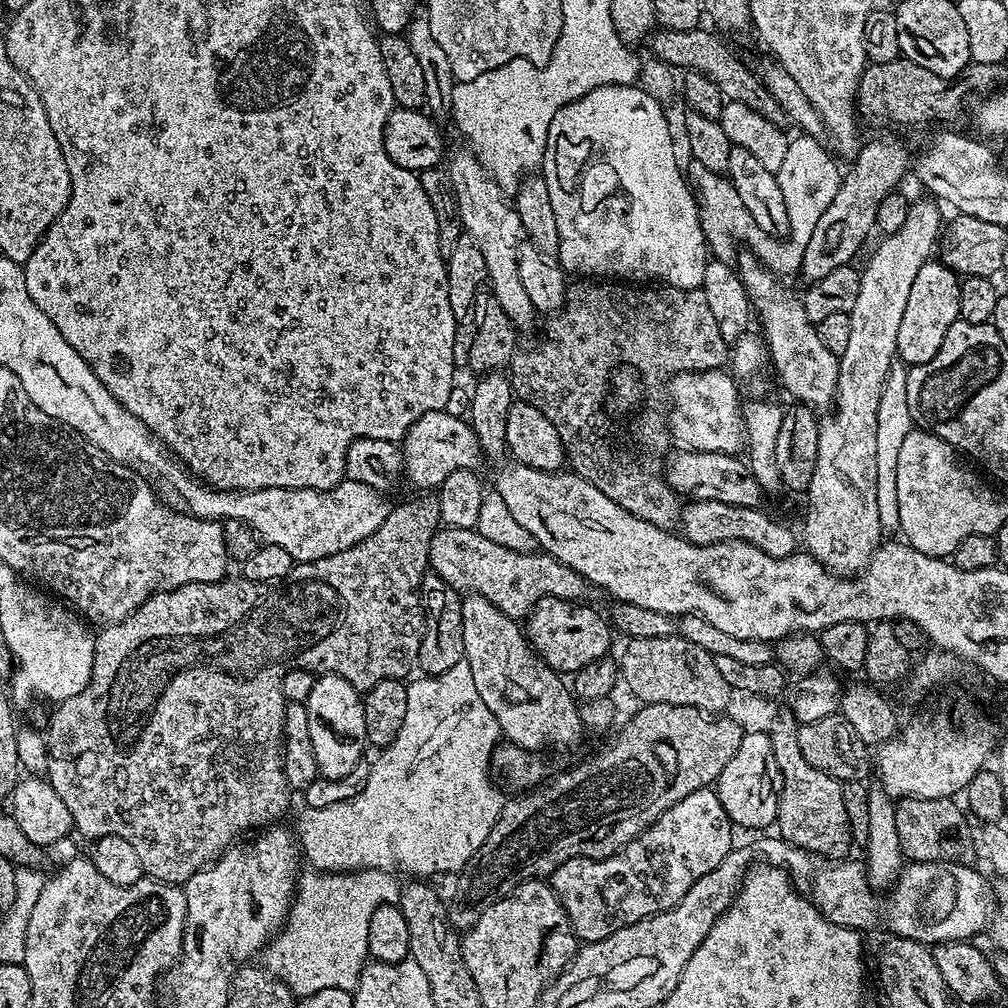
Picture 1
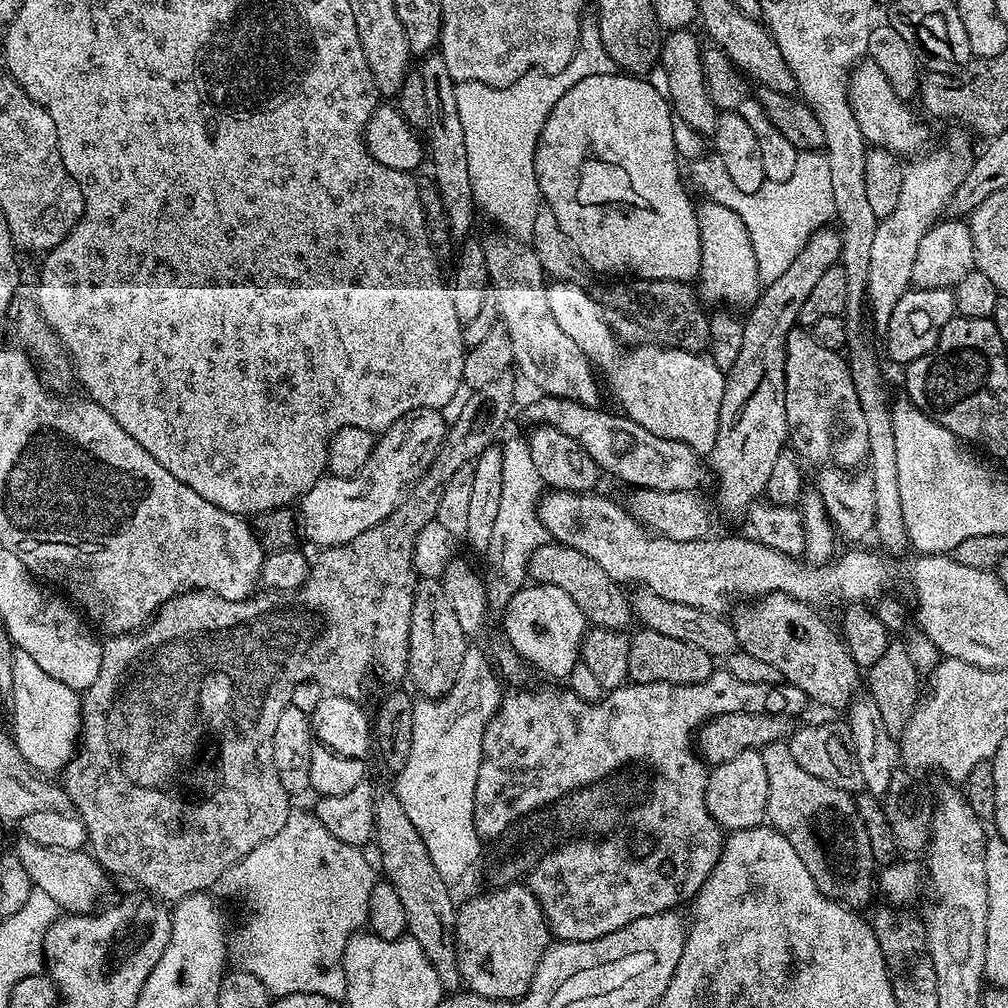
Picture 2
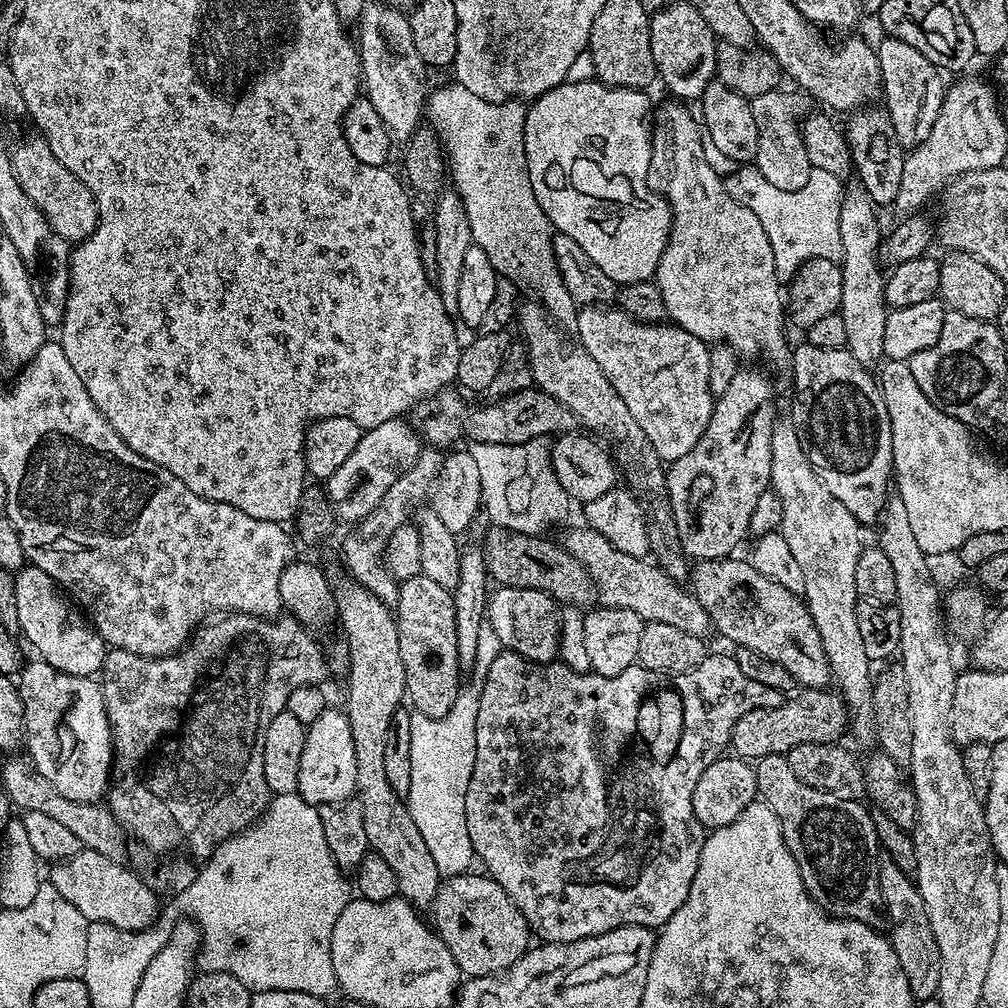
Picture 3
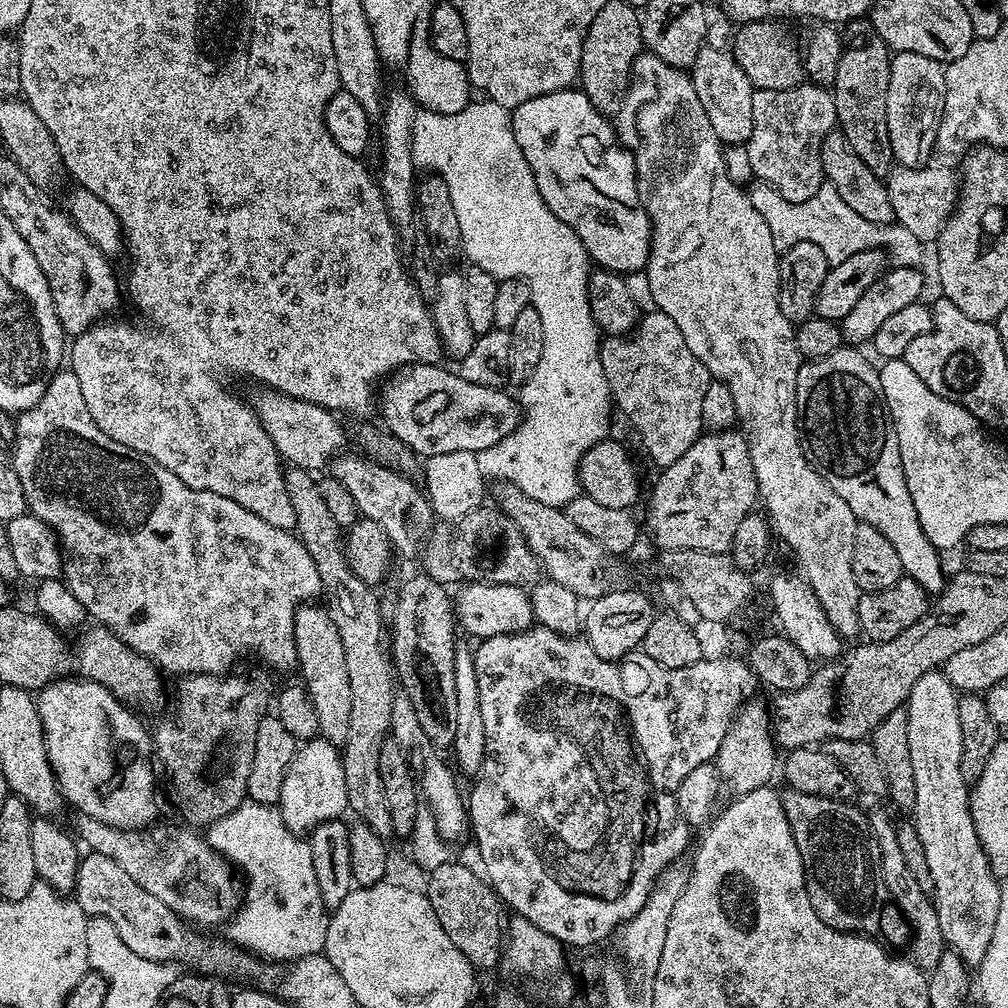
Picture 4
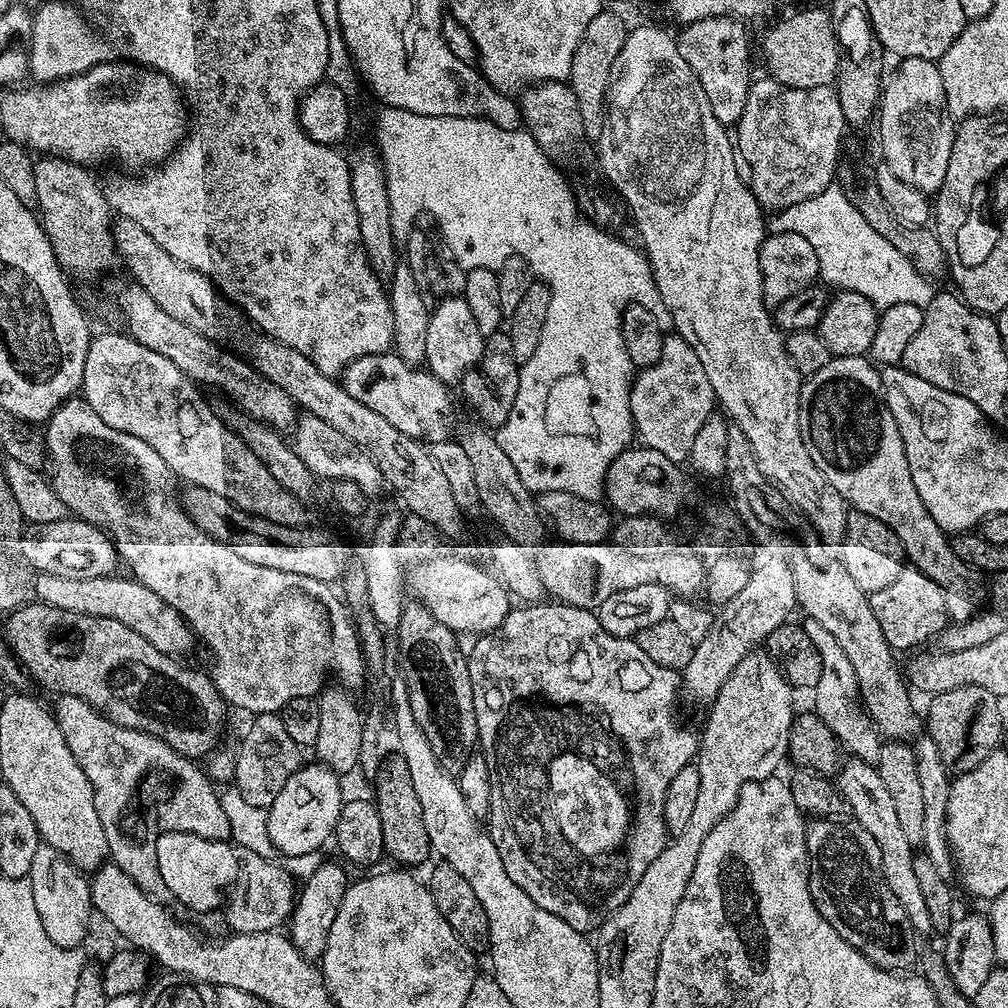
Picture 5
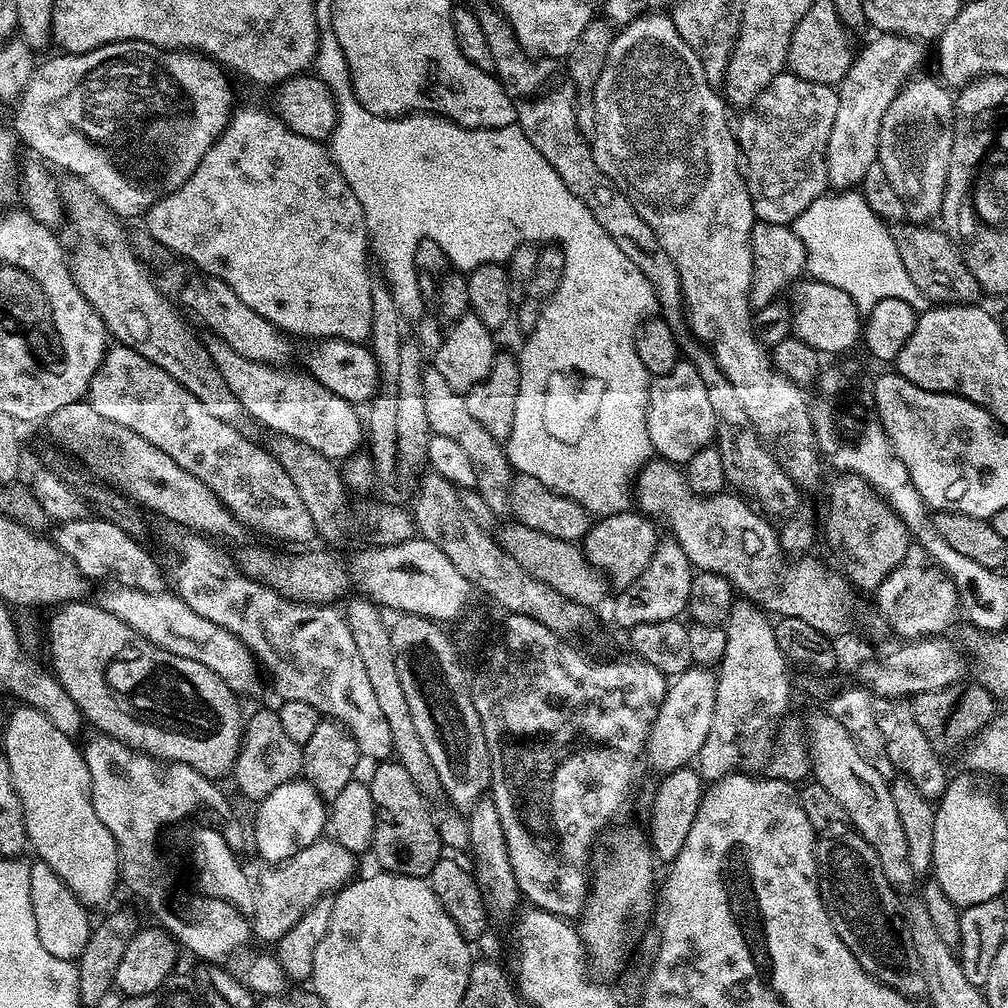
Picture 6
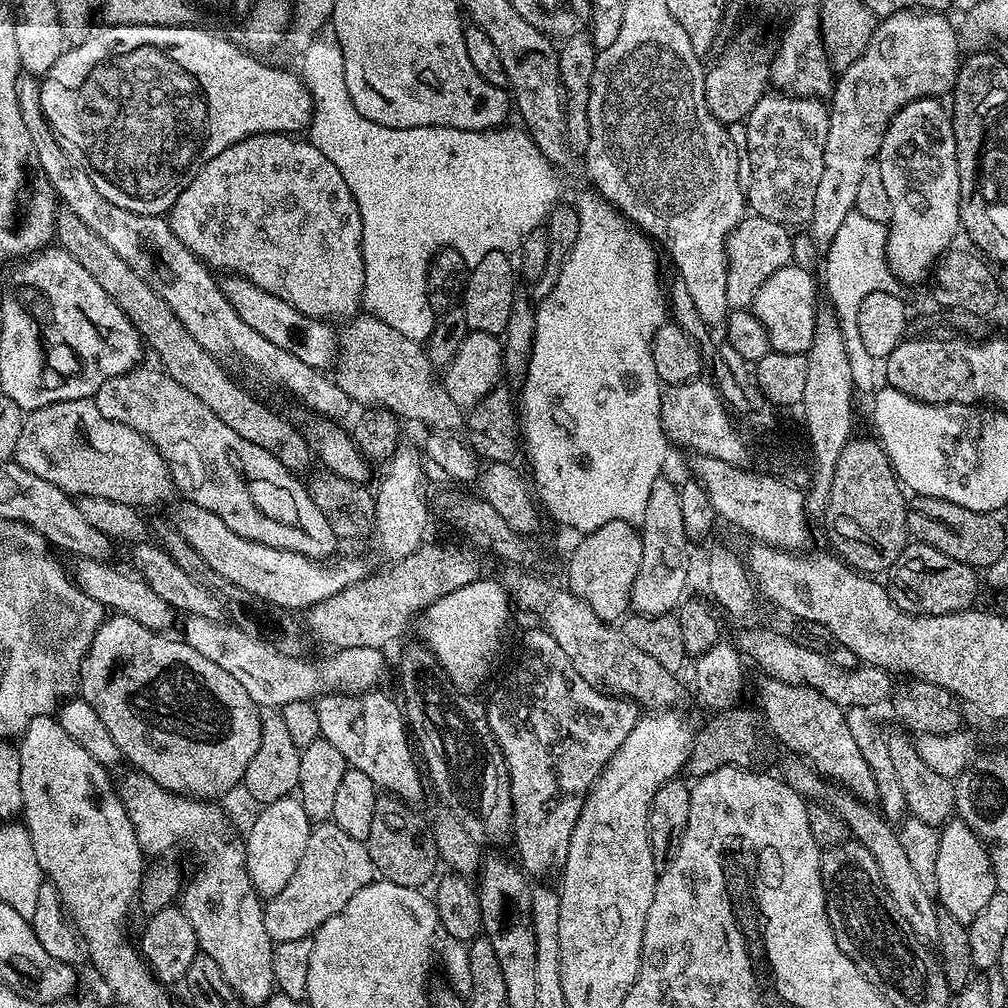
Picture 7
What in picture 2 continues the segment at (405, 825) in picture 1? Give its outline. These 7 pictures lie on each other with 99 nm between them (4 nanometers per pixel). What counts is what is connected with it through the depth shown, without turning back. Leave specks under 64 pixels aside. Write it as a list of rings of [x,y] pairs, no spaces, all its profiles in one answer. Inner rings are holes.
[[[476,646],[469,647],[452,689],[444,696],[415,701],[410,754],[406,766],[394,776],[394,791],[402,810],[406,810],[414,830],[418,830],[434,870],[449,882],[462,879],[480,856],[482,837],[474,826],[474,786],[478,782],[486,726],[500,709],[499,682],[489,657],[487,660]]]

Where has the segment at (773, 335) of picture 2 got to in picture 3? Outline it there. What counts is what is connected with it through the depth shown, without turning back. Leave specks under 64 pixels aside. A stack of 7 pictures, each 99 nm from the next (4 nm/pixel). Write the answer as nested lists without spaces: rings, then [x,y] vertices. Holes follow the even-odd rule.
[[[741,367],[734,374],[730,387],[715,397],[710,422],[706,422],[706,430],[702,438],[698,438],[698,446],[694,446],[690,454],[682,454],[682,458],[667,465],[666,504],[677,523],[680,548],[689,561],[722,560],[731,557],[735,553],[732,551],[743,542],[744,536],[749,535],[748,527],[754,506],[772,483],[770,446],[772,429],[776,427],[778,419],[775,396],[772,380],[766,373]]]

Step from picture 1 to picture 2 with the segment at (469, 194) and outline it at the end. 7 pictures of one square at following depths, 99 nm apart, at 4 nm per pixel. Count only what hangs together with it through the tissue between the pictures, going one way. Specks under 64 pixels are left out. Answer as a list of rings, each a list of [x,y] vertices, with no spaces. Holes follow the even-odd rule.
[[[497,233],[483,237],[481,244],[492,296],[501,325],[510,337],[512,361],[519,377],[538,388],[543,395],[564,397],[597,407],[601,401],[594,366],[574,338],[567,337],[555,321],[546,297],[546,273],[536,252],[531,245],[515,237]]]

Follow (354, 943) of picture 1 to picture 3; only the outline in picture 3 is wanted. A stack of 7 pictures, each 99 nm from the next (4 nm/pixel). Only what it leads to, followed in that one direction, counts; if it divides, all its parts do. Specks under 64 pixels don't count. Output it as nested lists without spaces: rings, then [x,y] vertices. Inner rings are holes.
[[[296,792],[273,795],[268,801],[267,808],[264,809],[261,817],[249,828],[239,832],[237,836],[231,836],[229,840],[223,840],[219,846],[213,850],[212,855],[203,861],[204,868],[195,873],[188,883],[179,889],[180,892],[172,900],[172,908],[164,907],[159,911],[157,924],[160,927],[172,927],[184,917],[191,918],[201,931],[201,947],[197,953],[196,964],[203,972],[224,972],[233,974],[238,978],[249,992],[261,992],[262,990],[302,990],[315,996],[325,998],[331,997],[331,992],[337,991],[338,985],[334,974],[334,962],[330,958],[330,938],[334,934],[334,922],[338,922],[338,914],[350,901],[348,886],[350,890],[350,880],[345,873],[334,862],[330,854],[330,846],[326,846],[326,834],[322,831],[322,818],[317,805],[307,804]]]

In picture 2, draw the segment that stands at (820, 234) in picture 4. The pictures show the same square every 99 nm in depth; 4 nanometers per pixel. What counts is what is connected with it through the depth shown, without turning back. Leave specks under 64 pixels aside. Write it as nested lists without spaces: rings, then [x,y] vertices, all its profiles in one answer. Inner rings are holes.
[[[813,150],[811,152],[800,152],[794,162],[794,174],[786,178],[786,182],[781,184],[765,183],[763,189],[756,193],[743,193],[734,186],[733,179],[726,172],[726,167],[722,164],[722,159],[715,154],[700,156],[692,164],[692,180],[696,183],[696,188],[700,192],[705,192],[707,199],[718,206],[726,206],[726,210],[734,210],[738,218],[746,226],[746,230],[752,233],[752,245],[754,254],[758,258],[758,274],[764,284],[774,282],[774,278],[779,278],[786,266],[798,258],[802,246],[812,237],[814,232],[822,227],[820,220],[820,188],[827,190],[830,186],[830,162],[823,151]]]

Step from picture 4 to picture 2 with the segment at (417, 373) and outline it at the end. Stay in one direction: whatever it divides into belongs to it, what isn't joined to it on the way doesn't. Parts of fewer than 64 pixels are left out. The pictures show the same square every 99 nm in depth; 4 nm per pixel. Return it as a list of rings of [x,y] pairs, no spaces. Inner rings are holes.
[[[541,395],[538,399],[540,400],[534,401],[524,412],[529,425],[562,430],[562,434],[574,438],[578,446],[587,450],[601,473],[608,475],[609,472],[622,483],[632,484],[633,489],[695,492],[704,490],[708,480],[710,484],[710,468],[705,457],[690,450],[690,446],[682,442],[658,438],[658,434],[650,434],[646,426],[638,426],[638,422],[630,417],[615,411],[603,412],[603,407],[600,406],[582,405],[564,397],[548,395]]]

